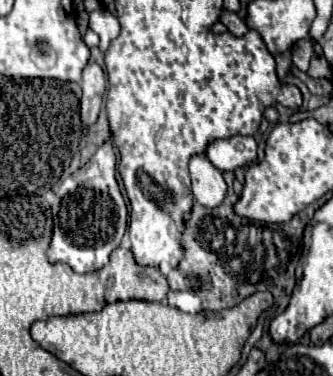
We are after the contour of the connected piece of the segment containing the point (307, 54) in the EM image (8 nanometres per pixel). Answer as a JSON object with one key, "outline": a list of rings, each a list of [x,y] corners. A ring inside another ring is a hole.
{"outline":[[[300,40],[300,42],[296,42],[296,44],[292,46],[292,64],[294,64],[298,70],[306,72],[312,56],[314,56],[314,54],[312,54],[312,44],[310,44],[308,40]]]}

